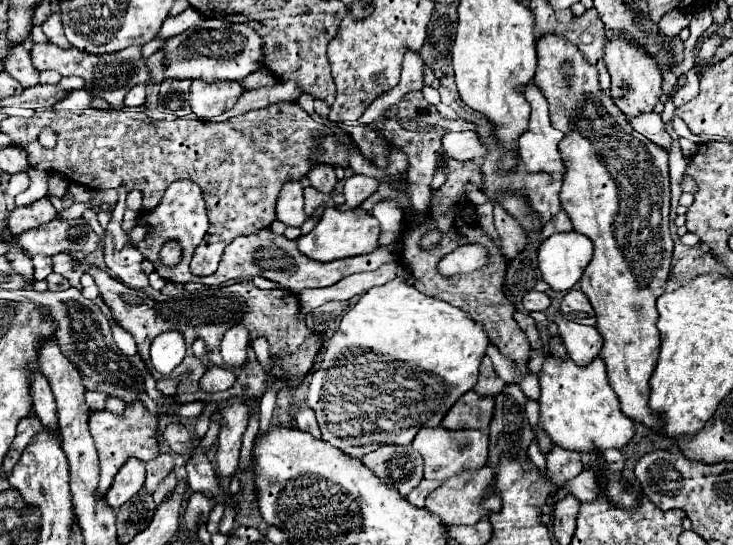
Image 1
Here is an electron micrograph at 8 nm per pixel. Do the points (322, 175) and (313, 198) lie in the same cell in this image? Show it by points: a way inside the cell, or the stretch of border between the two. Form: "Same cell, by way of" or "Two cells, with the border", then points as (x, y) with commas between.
Two cells, with the border (306, 179), (310, 182), (310, 185), (313, 186), (313, 188), (319, 190), (319, 192), (333, 195)

